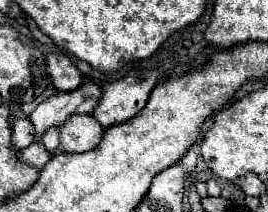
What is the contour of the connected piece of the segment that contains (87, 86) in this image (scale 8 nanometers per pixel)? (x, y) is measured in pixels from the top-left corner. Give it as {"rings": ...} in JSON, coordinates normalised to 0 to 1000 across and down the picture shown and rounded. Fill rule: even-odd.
{"rings":[[[313,382],[291,420],[261,439],[194,448],[112,533],[112,571],[134,608],[134,665],[149,665],[164,618],[179,618],[187,599],[231,590],[231,571],[246,571],[261,533],[351,533],[373,467],[381,410],[343,382]]]}

